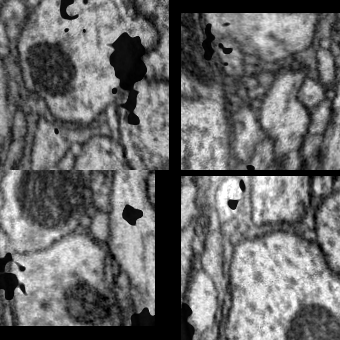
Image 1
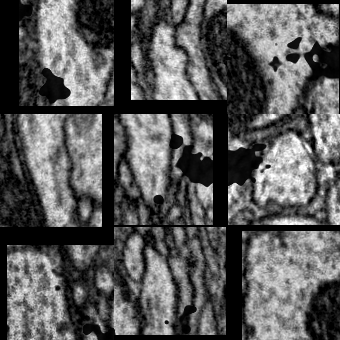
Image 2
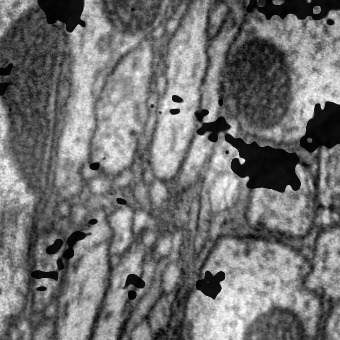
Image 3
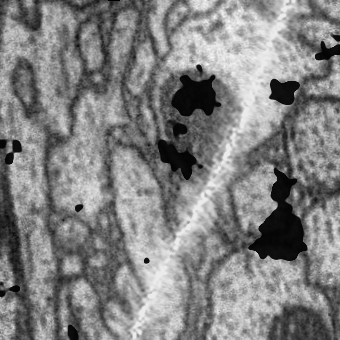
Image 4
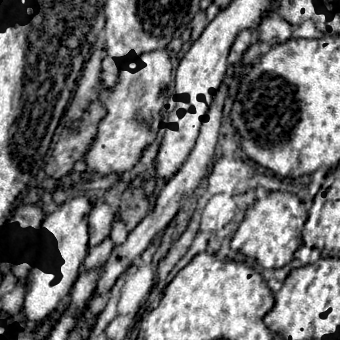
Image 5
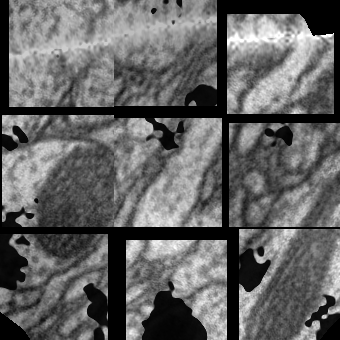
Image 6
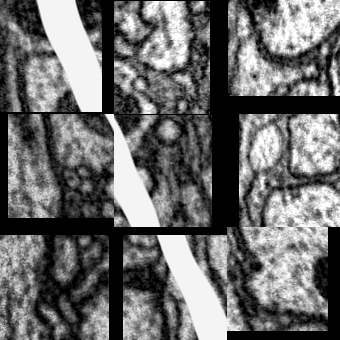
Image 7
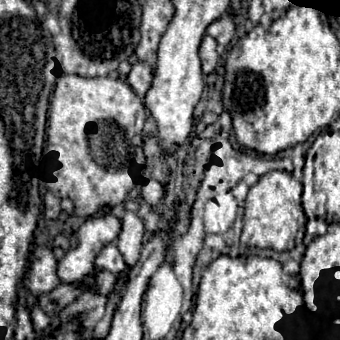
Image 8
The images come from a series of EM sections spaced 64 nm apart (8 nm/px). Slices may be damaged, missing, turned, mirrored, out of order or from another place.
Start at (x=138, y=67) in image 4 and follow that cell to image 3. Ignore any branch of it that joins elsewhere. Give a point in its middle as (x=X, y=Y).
(x=217, y=16)

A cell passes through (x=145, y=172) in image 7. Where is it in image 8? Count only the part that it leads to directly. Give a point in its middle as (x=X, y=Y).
(x=77, y=265)

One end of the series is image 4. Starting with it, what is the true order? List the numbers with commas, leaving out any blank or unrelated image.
4, 6, 2, 3, 5, 1, 8, 7

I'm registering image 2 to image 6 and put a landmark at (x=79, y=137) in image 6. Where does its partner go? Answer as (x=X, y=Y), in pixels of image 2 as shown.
(x=275, y=126)

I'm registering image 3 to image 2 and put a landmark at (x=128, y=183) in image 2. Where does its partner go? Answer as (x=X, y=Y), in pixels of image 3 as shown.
(x=143, y=166)

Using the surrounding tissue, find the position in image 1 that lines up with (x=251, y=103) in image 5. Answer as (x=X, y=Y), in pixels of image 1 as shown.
(x=36, y=77)

